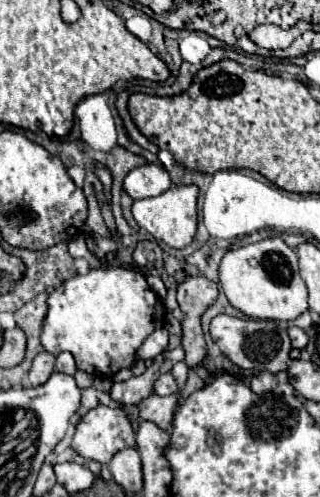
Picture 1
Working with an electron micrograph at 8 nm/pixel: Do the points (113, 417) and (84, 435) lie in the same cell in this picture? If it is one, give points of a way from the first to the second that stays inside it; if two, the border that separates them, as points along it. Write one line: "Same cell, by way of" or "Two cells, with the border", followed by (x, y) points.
Same cell, by way of (98, 428)

